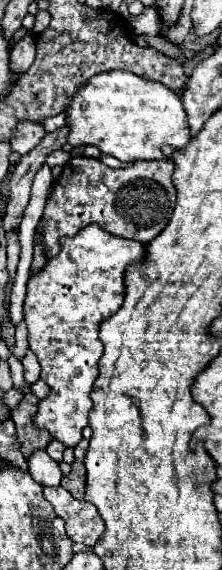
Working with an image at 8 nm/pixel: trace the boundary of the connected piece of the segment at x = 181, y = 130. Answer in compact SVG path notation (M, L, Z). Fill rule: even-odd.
M127 71L99 73L75 93L67 107L67 143L73 148L95 145L119 161L163 159L161 145L183 149L189 143L187 115L181 97L155 81L145 81ZM181 145L181 147L177 147Z

